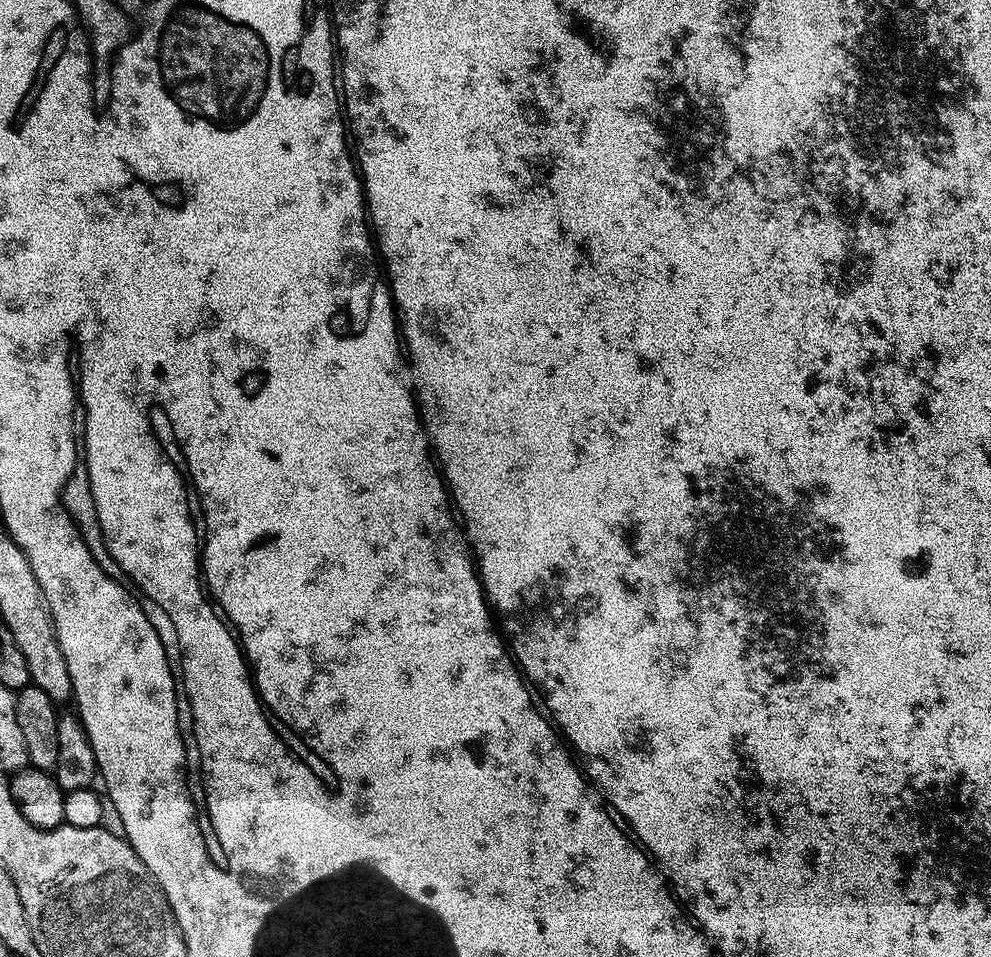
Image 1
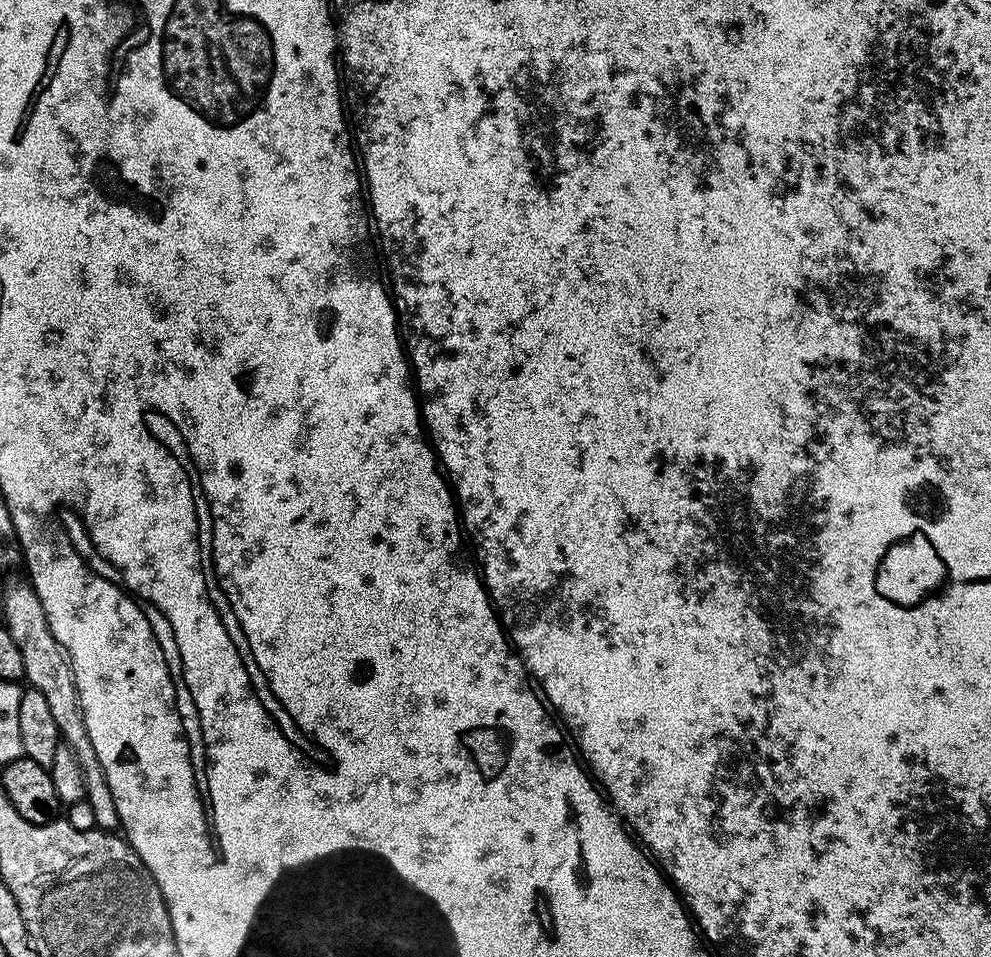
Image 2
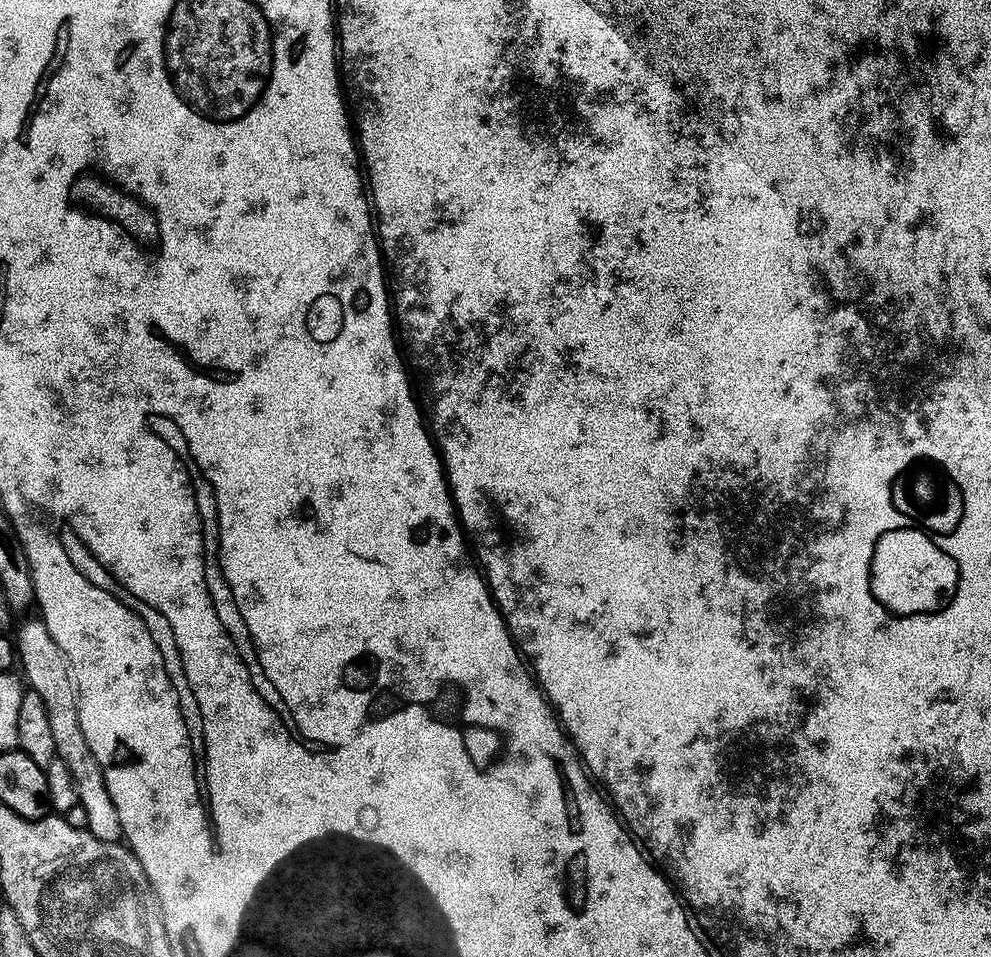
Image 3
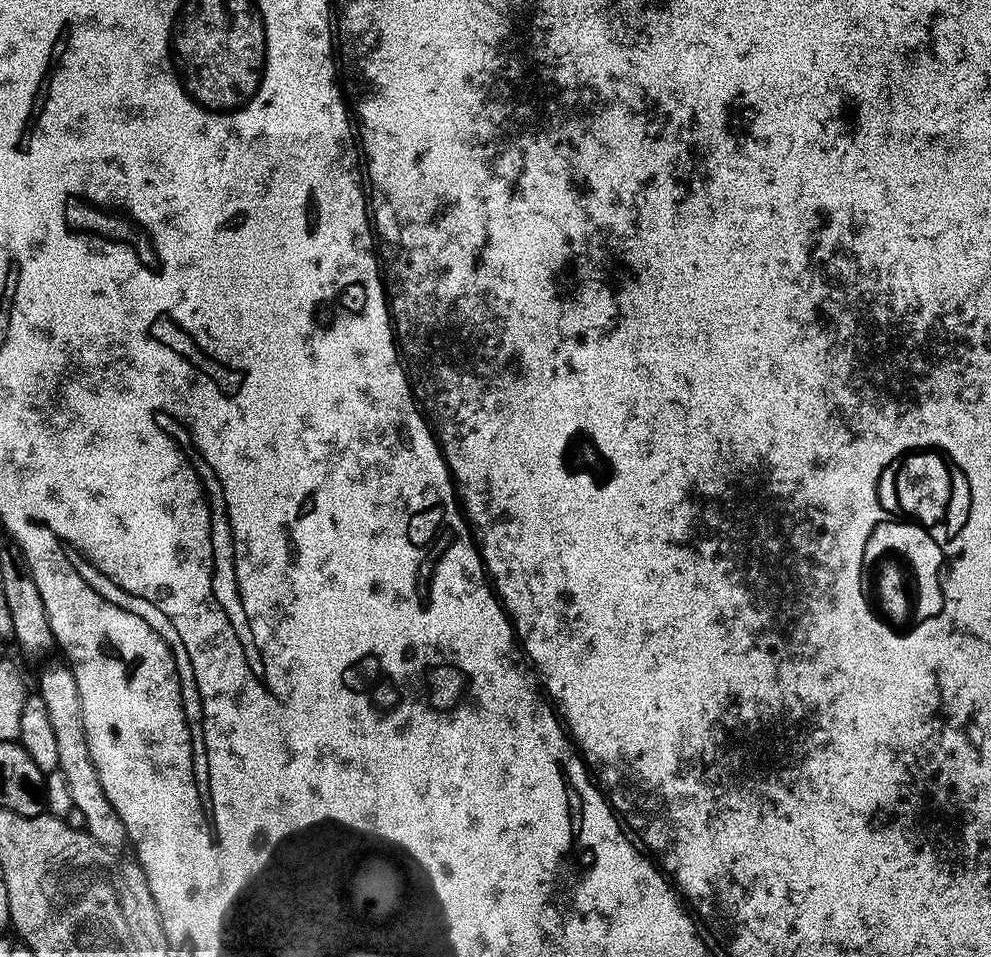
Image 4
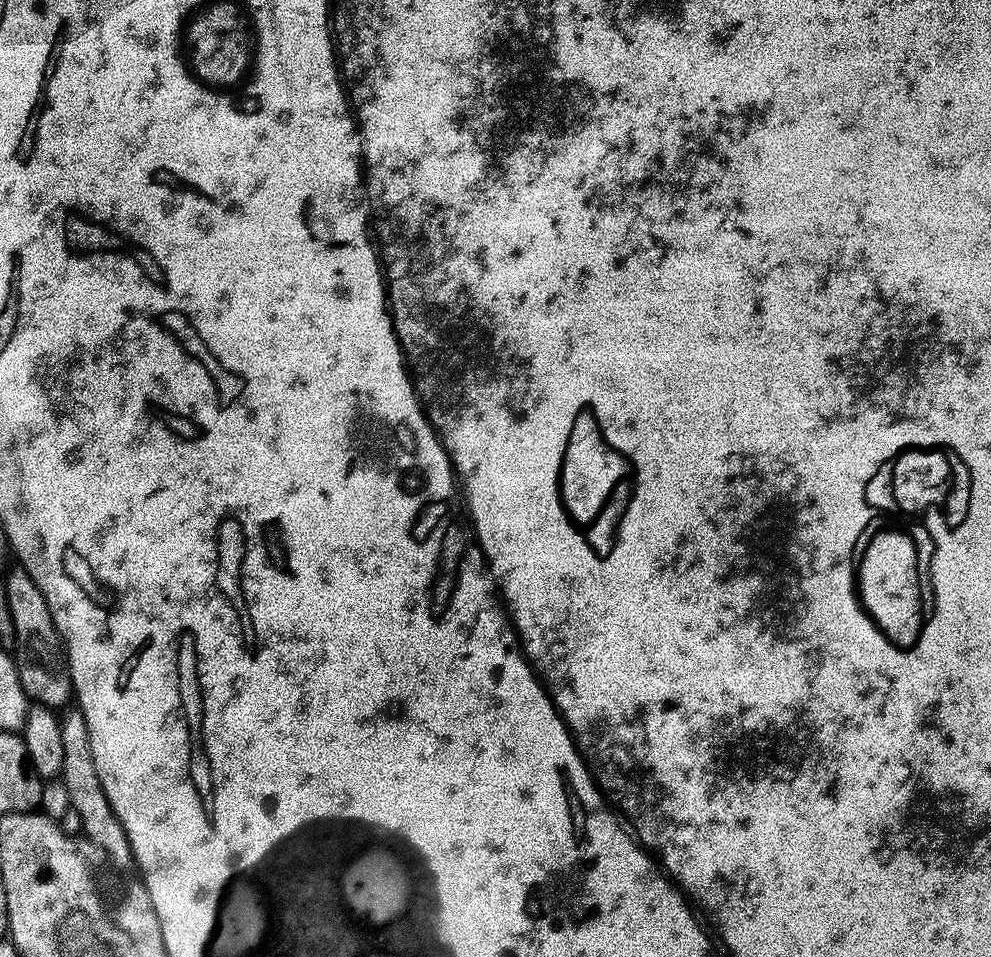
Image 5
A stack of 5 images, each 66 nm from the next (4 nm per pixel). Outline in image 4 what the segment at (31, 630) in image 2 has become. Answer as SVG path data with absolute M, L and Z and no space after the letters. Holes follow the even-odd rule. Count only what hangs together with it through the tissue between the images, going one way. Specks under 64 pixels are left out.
M61 662L42 669L38 694L42 702L46 702L46 711L50 713L50 723L56 735L58 771L66 774L72 806L86 814L84 831L104 848L120 850L128 840L128 831L124 829L122 818L118 818L118 810L110 806L110 798L106 798L102 782L98 782L98 770L94 770L94 762L90 758L90 746L86 742L86 730L82 722L82 702L78 698L78 686L74 682L71 667Z

